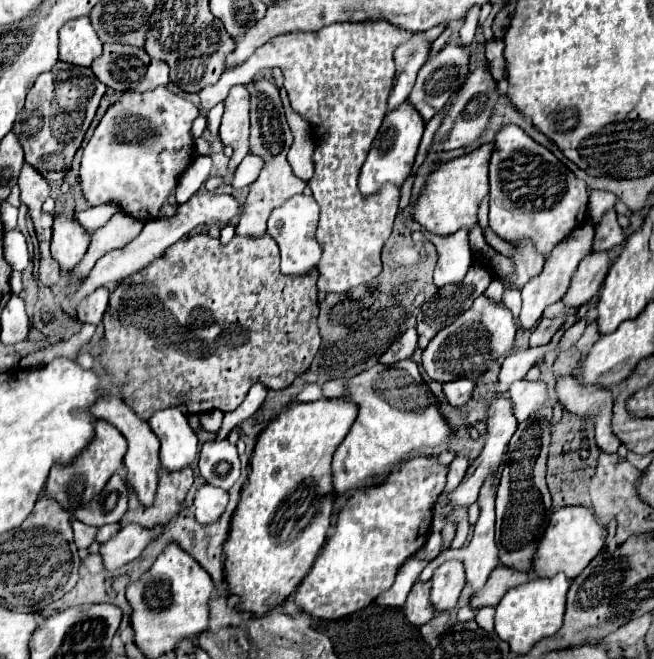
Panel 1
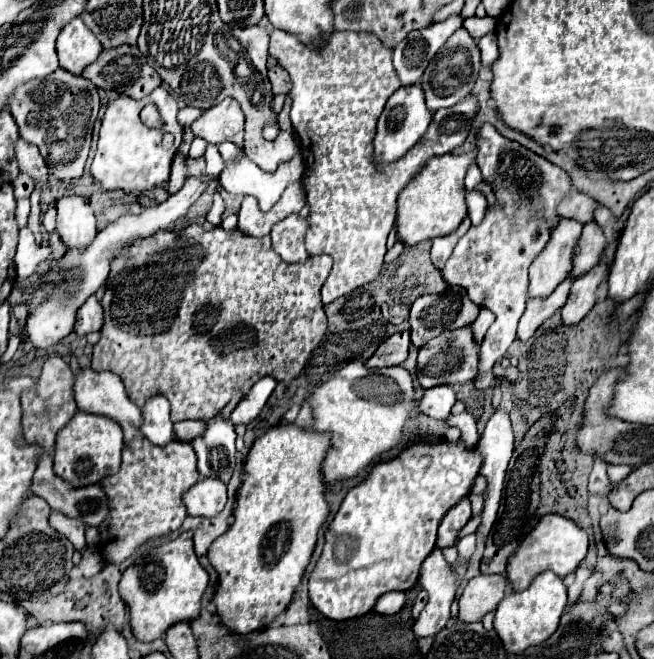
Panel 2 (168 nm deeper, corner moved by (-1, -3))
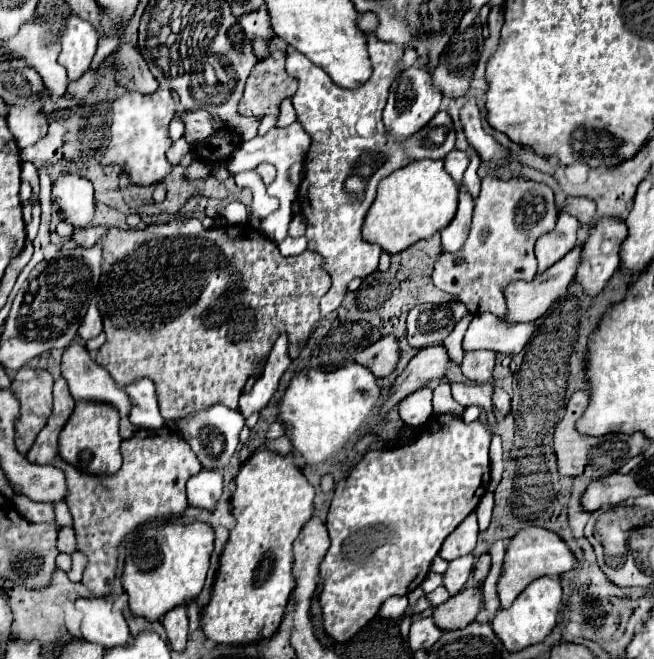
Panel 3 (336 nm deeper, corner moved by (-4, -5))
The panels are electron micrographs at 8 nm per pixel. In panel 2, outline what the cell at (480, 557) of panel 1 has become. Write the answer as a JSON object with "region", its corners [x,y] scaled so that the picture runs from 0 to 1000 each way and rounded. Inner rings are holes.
{"region":[[[760,622],[748,634],[748,640],[745,640],[745,646],[742,646],[742,653],[739,653],[735,665],[732,665],[729,683],[732,683],[735,695],[739,695],[732,719],[739,719],[745,725],[745,747],[739,750],[739,777],[735,777],[735,795],[732,795],[729,807],[735,807],[739,816],[745,816],[748,804],[751,804],[751,798],[757,792],[757,783],[760,783],[760,771],[763,771],[763,759],[766,759],[766,744],[769,744],[769,731],[772,731],[772,716],[775,716],[775,704],[778,704],[781,686],[784,686],[784,653],[781,653],[778,628],[772,622]]]}

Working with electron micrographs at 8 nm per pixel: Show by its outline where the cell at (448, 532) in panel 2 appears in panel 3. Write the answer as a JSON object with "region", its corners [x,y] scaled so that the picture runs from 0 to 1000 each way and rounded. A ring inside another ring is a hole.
{"region":[[[716,780],[713,789],[679,819],[676,832],[673,832],[673,847],[679,850],[694,850],[703,844],[713,844],[725,835],[728,829],[728,816],[731,816],[731,792],[728,792],[728,780]]]}

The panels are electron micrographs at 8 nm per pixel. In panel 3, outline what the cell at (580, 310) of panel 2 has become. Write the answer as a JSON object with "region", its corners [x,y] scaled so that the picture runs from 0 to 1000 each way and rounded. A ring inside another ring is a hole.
{"region":[[[917,331],[890,370],[881,422],[899,449],[911,449],[948,404],[948,376],[960,358],[954,334]]]}

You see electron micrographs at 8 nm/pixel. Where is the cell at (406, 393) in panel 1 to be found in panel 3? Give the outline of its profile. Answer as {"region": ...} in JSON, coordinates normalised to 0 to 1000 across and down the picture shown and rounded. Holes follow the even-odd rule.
{"region":[[[538,549],[511,564],[477,558],[453,568],[425,622],[425,637],[434,646],[434,662],[446,671],[446,689],[459,692],[468,704],[495,701],[520,686],[529,671],[563,646],[563,628],[578,619],[584,592],[563,558]]]}

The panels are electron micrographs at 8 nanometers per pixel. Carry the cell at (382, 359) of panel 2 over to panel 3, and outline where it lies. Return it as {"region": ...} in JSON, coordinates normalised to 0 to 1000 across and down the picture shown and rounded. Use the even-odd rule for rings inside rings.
{"region":[[[587,510],[575,522],[566,522],[563,528],[544,537],[544,549],[572,564],[575,574],[593,571],[606,558],[609,543],[609,516],[602,510]]]}

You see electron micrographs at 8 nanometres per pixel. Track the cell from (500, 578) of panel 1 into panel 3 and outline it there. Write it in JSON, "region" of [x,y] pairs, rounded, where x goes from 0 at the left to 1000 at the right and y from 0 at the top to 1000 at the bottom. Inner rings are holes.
{"region":[[[713,892],[697,904],[688,904],[679,917],[664,920],[661,941],[673,947],[676,956],[700,956],[725,944],[737,904],[728,892]]]}

